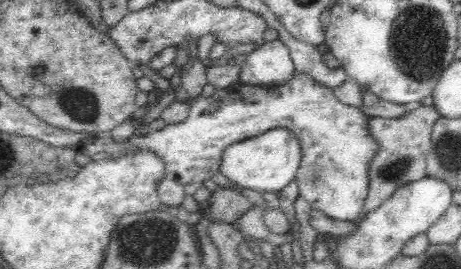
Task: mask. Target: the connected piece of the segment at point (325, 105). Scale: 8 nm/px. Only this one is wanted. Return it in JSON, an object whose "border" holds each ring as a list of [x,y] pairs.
{"border":[[[296,72],[291,80],[275,86],[253,86],[234,83],[225,89],[216,88],[208,97],[192,98],[188,117],[178,123],[166,124],[162,129],[150,130],[141,136],[116,142],[110,132],[97,133],[95,138],[84,138],[72,146],[92,161],[102,161],[122,153],[151,151],[164,162],[165,178],[182,185],[210,179],[220,171],[222,151],[238,141],[251,138],[272,128],[286,128],[298,140],[302,159],[296,171],[299,195],[312,210],[338,221],[354,222],[363,214],[369,193],[369,163],[378,144],[368,131],[369,116],[361,108],[346,105],[326,87],[306,74]]]}

